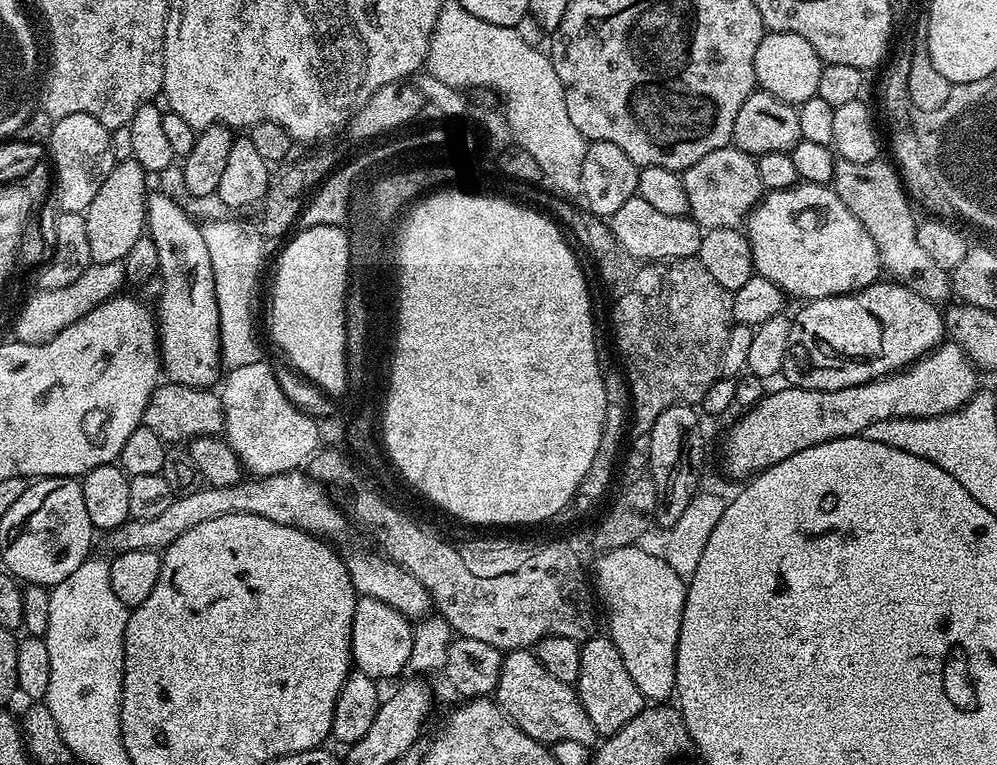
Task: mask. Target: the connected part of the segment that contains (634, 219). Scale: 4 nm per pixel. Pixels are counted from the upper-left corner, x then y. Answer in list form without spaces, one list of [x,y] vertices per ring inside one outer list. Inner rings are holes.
[[[639,194],[630,197],[610,217],[610,225],[622,246],[640,260],[645,261],[679,261],[695,257],[700,250],[702,229],[688,216],[662,214],[646,202]]]

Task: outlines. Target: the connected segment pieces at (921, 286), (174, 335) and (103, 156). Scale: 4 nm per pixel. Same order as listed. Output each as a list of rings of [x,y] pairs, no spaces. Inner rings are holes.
[[[881,158],[874,162],[846,162],[837,159],[831,187],[835,188],[838,198],[842,198],[842,202],[846,202],[846,210],[850,210],[850,214],[854,214],[854,218],[858,218],[858,222],[862,222],[862,226],[866,226],[866,232],[870,234],[870,238],[874,238],[876,253],[883,271],[887,275],[889,272],[892,275],[889,277],[895,283],[914,290],[914,294],[926,298],[931,304],[947,305],[954,296],[949,269],[938,266],[938,262],[934,262],[934,258],[930,258],[930,254],[926,254],[926,250],[918,242],[918,230],[916,229],[918,216],[912,213],[912,204],[908,201],[907,194],[904,193],[904,184],[900,181],[899,176],[901,173],[891,163],[888,165],[886,160]]]
[[[153,191],[148,198],[146,232],[152,235],[160,280],[160,301],[154,304],[162,372],[171,383],[211,389],[222,376],[220,319],[214,271],[206,250],[205,229],[188,217],[172,196]]]
[[[70,114],[55,121],[46,148],[54,169],[54,200],[56,196],[59,211],[85,213],[90,202],[94,202],[94,194],[98,194],[102,182],[106,182],[106,174],[118,162],[111,152],[109,131],[98,118],[90,118],[90,114]]]

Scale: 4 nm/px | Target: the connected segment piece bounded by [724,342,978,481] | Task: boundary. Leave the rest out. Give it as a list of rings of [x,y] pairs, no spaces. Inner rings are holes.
[[[951,342],[941,343],[940,347],[932,349],[927,356],[923,356],[920,360],[915,360],[908,367],[900,369],[898,372],[892,372],[888,376],[883,376],[881,380],[871,380],[865,384],[858,386],[846,386],[842,390],[814,390],[813,388],[801,388],[799,386],[788,386],[792,388],[780,388],[777,392],[769,391],[758,403],[747,409],[736,421],[732,424],[732,429],[728,432],[728,437],[724,440],[724,472],[728,476],[733,476],[736,480],[747,481],[749,478],[755,477],[757,474],[762,474],[767,468],[777,467],[783,460],[791,460],[800,452],[811,452],[814,446],[818,446],[822,442],[830,442],[838,438],[846,438],[847,436],[861,435],[866,426],[874,426],[874,422],[882,422],[886,418],[910,418],[911,416],[941,416],[947,412],[952,412],[956,408],[961,408],[964,403],[971,397],[976,395],[978,385],[976,385],[976,375],[978,369],[975,364],[969,360],[968,355]]]

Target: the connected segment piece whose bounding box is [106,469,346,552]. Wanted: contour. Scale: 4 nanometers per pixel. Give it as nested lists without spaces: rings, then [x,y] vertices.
[[[296,469],[278,475],[246,478],[234,486],[202,486],[194,494],[175,497],[169,509],[157,518],[133,520],[107,535],[106,540],[117,551],[130,549],[163,550],[181,537],[186,530],[193,529],[200,522],[210,521],[222,514],[257,514],[272,522],[294,526],[321,538],[338,536],[346,528],[343,512],[330,500],[329,489],[305,471]]]

